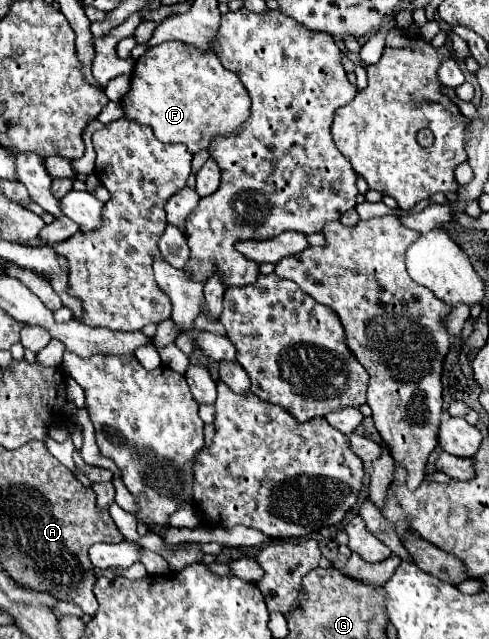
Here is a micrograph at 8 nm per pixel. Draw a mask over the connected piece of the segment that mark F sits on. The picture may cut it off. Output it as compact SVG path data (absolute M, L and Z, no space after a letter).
M165 42L151 50L147 50L135 64L131 88L121 100L121 108L125 112L123 118L147 124L153 128L155 136L167 144L185 144L191 154L199 150L209 150L213 138L233 134L251 114L251 98L245 86L239 82L237 74L227 72L219 58L209 52L199 52L181 42Z

